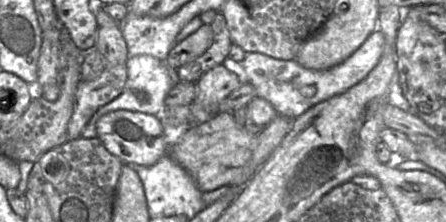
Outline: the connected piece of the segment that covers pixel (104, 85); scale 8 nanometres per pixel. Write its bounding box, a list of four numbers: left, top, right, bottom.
[67,64,126,141]

